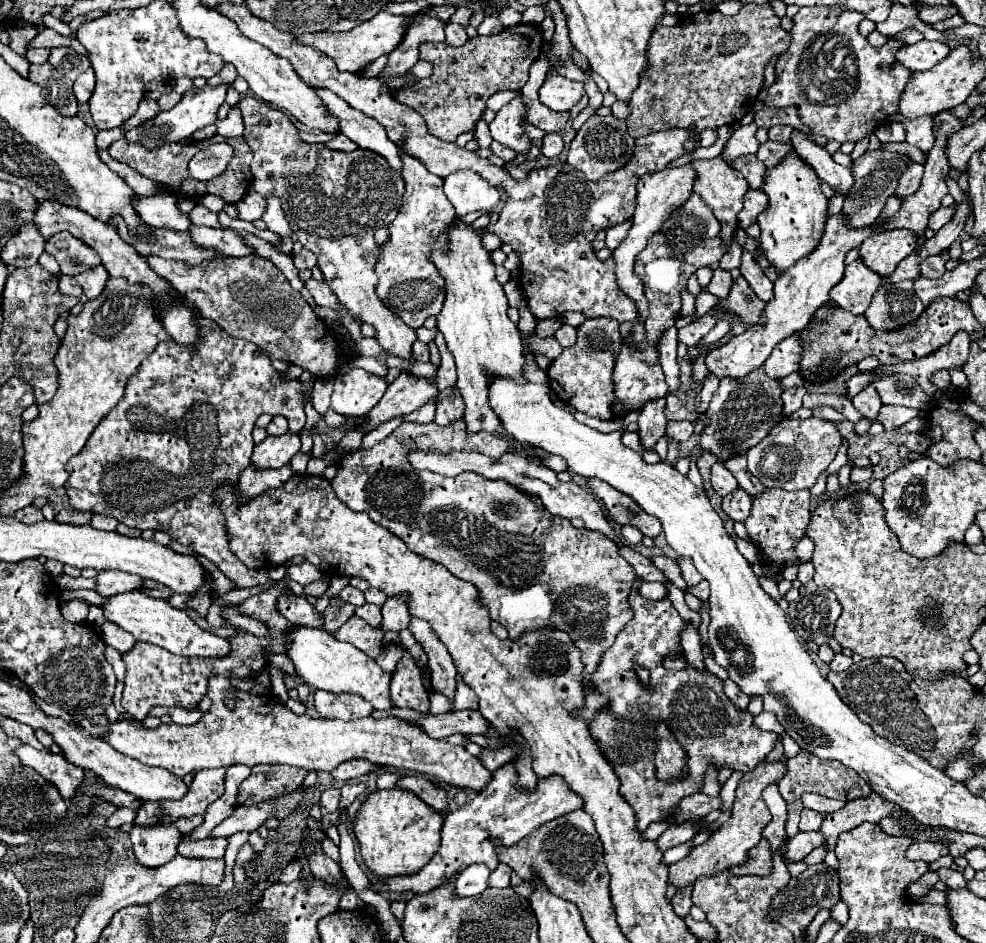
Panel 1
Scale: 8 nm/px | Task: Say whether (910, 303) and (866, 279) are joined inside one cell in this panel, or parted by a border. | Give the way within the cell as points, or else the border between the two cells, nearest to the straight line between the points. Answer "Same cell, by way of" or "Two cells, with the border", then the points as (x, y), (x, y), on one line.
Two cells, with the border (864, 315), (868, 306), (872, 303), (874, 294), (881, 288), (881, 283), (884, 280)

